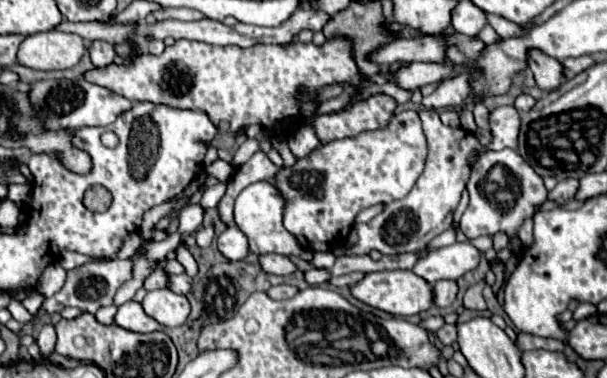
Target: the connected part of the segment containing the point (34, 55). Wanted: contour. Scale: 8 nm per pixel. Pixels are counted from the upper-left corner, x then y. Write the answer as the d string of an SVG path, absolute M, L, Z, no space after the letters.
M42 31L28 35L18 51L18 63L30 69L70 69L80 63L86 43L76 33Z

